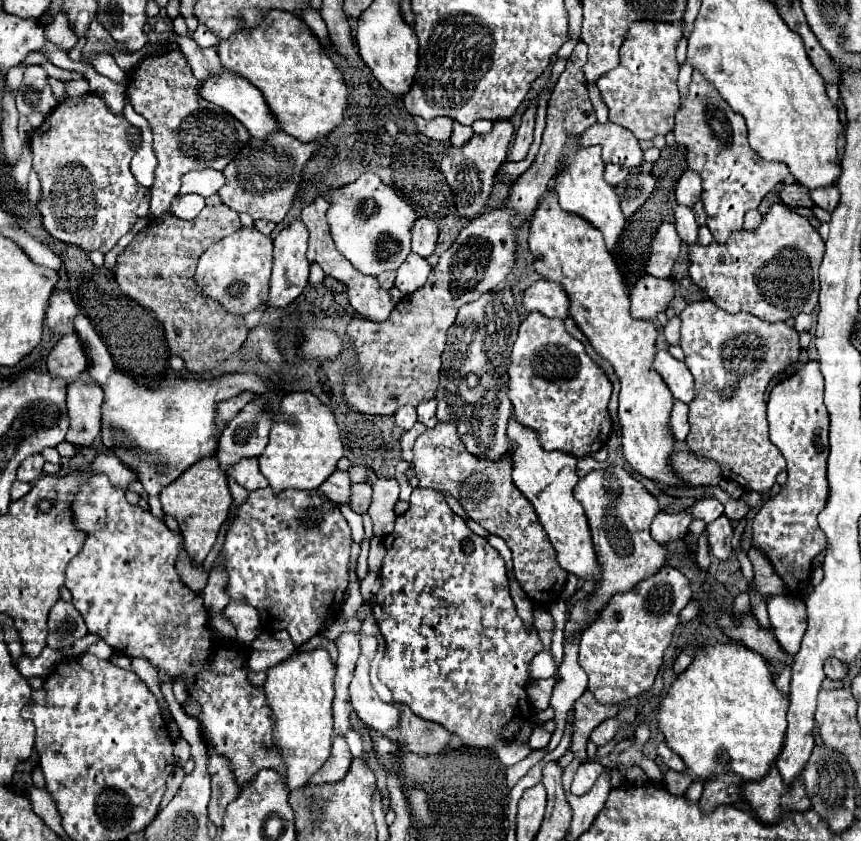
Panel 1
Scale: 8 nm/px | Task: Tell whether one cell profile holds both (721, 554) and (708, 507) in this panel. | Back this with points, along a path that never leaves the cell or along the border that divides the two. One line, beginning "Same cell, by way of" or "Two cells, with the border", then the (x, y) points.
Two cells, with the border (707, 525), (711, 524), (711, 522), (714, 522), (717, 518), (719, 518), (719, 516), (724, 515)

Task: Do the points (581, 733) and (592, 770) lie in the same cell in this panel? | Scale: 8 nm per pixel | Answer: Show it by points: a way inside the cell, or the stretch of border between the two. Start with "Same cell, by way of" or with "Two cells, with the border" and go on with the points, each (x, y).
Two cells, with the border (571, 792), (571, 784), (573, 784), (575, 774), (577, 773), (579, 766), (584, 762)

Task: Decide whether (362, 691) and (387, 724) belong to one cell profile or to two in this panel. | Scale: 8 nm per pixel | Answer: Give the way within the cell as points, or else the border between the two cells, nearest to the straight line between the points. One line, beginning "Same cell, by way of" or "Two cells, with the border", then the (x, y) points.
Same cell, by way of (375, 712)

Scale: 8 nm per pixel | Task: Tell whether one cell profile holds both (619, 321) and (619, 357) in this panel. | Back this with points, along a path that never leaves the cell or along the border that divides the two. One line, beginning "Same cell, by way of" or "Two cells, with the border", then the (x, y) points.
Same cell, by way of (611, 340)

